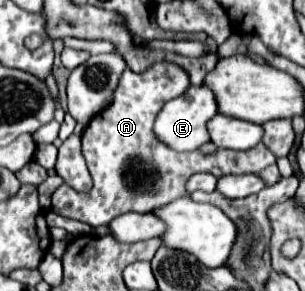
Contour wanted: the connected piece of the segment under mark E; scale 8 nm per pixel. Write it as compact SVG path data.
M189 87L185 91L185 95L167 101L167 105L161 109L161 113L157 115L155 121L155 133L157 139L165 145L169 145L173 151L195 151L199 149L205 141L209 141L209 133L207 133L207 121L217 115L217 101L213 97L213 93L207 87Z

